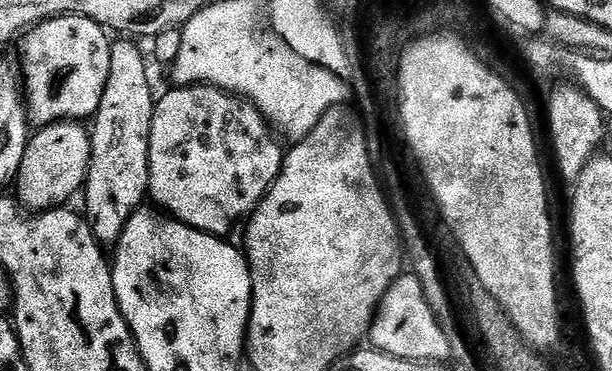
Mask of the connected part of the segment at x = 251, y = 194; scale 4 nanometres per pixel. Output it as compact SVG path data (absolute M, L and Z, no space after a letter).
M213 84L172 86L164 97L157 99L150 126L148 195L151 203L186 226L211 236L231 237L232 227L239 220L247 221L278 178L286 151L280 143L281 137L272 125L243 96L223 92Z

